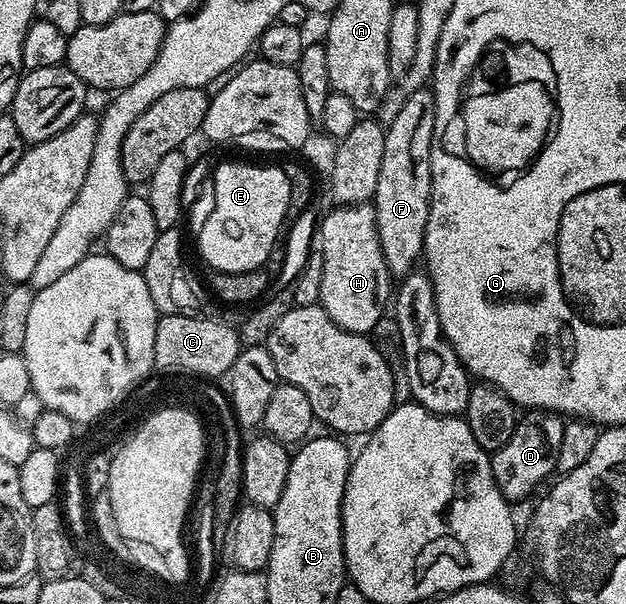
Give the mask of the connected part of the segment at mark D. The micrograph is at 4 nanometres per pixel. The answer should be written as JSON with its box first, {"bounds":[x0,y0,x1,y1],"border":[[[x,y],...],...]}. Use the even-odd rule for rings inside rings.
{"bounds":[491,410,564,504],"border":[[[527,410],[518,415],[515,431],[505,448],[491,454],[493,480],[512,504],[527,498],[550,474],[556,473],[557,451],[561,448],[564,419],[550,410]]]}

